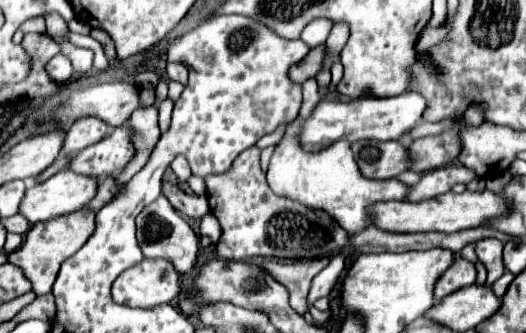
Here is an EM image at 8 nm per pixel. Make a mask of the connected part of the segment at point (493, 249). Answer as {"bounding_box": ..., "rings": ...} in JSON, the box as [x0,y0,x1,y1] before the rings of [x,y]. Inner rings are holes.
{"bounding_box":[476,238,504,286],"rings":[[[482,238],[476,244],[476,256],[478,260],[486,266],[488,278],[486,286],[492,286],[502,274],[504,274],[504,264],[502,264],[502,242],[496,238]]]}

